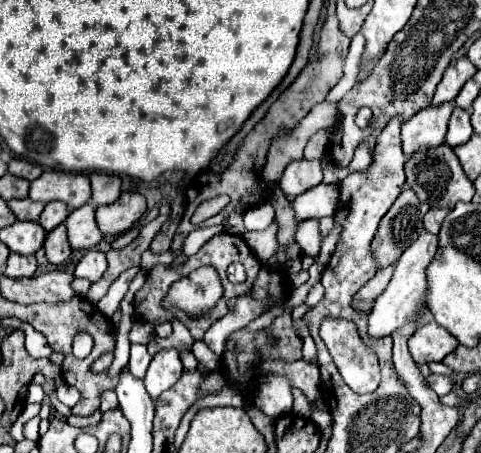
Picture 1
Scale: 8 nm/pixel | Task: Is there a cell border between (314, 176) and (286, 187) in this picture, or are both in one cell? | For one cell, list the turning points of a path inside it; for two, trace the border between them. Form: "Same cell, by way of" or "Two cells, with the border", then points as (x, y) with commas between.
Same cell, by way of (306, 184)

